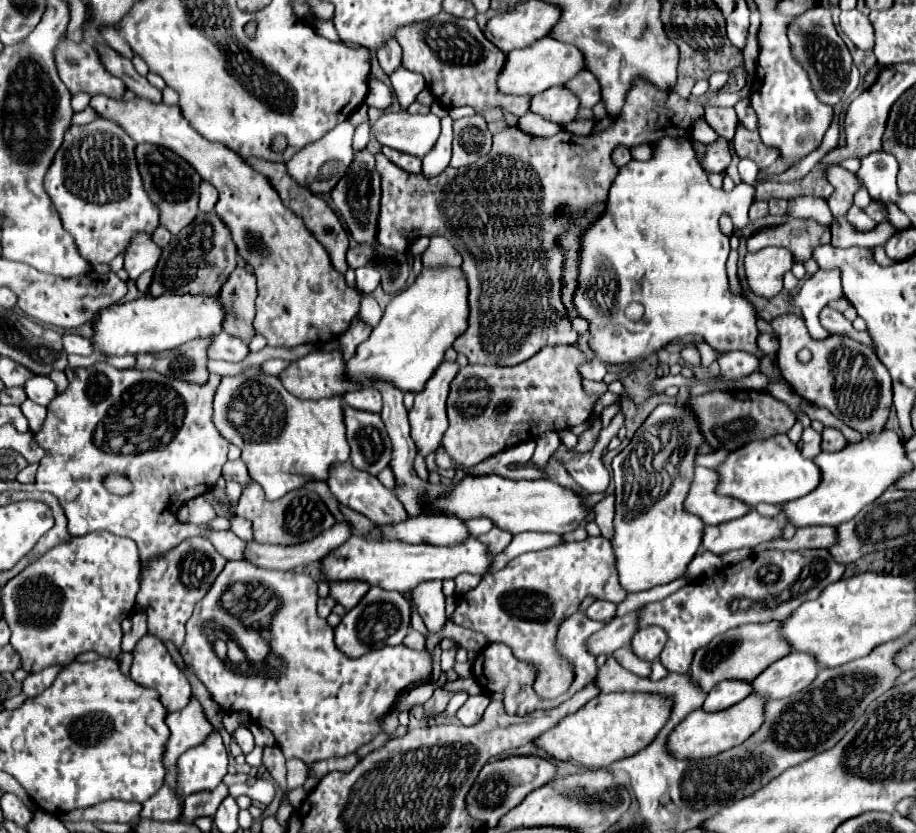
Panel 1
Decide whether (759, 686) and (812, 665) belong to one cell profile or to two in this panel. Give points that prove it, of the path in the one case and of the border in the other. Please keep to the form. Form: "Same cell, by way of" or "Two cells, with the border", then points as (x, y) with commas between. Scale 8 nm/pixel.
Same cell, by way of (785, 684)

